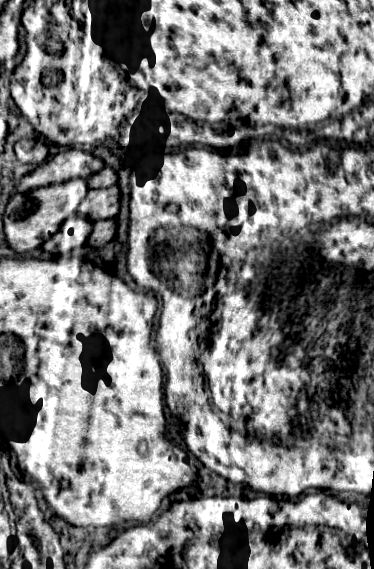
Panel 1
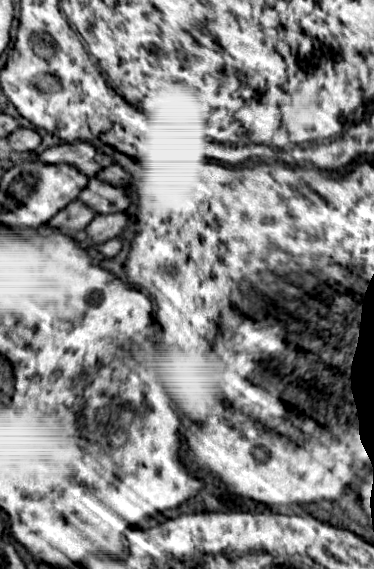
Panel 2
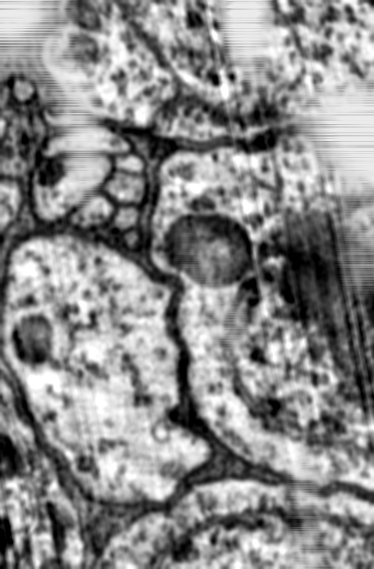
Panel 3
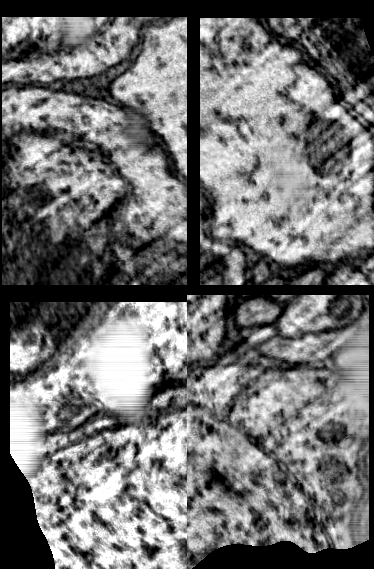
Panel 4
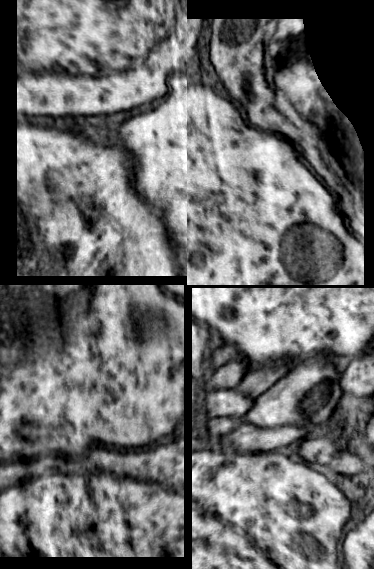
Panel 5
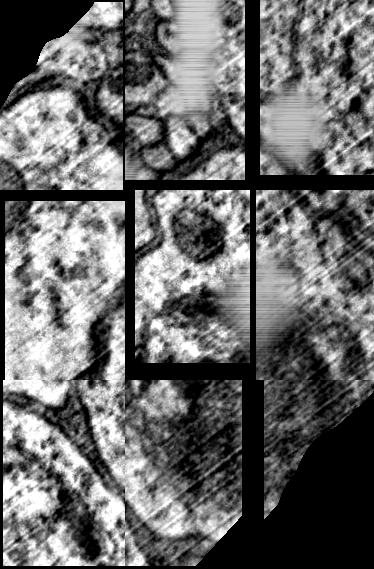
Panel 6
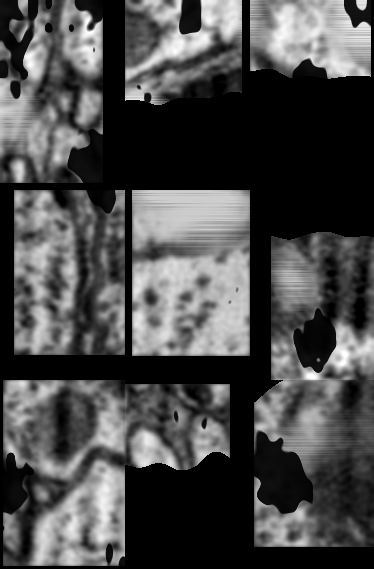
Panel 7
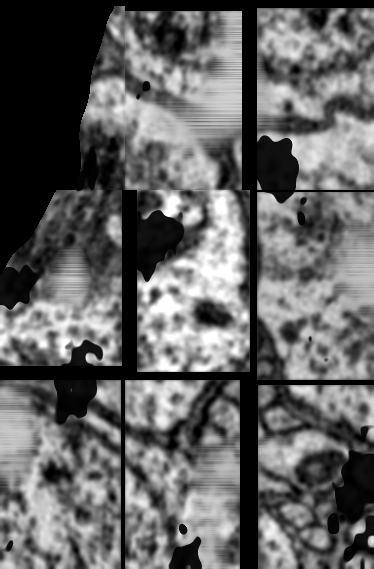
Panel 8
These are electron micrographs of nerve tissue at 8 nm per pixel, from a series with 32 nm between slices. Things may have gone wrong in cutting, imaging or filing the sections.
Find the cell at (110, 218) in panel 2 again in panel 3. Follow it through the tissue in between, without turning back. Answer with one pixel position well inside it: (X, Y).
(126, 218)

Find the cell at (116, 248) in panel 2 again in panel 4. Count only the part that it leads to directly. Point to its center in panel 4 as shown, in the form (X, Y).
(261, 271)

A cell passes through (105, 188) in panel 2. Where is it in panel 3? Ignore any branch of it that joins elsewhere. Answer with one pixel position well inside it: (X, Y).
(124, 190)

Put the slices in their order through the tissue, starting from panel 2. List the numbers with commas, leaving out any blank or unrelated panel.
2, 8, 5, 6, 7, 4, 1, 3

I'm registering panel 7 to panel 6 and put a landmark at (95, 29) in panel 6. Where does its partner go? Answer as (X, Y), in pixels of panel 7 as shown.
(172, 446)

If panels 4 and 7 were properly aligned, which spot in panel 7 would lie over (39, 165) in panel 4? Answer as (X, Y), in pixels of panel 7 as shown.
(347, 350)

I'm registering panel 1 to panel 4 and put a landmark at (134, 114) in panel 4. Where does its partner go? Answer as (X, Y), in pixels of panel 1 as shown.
(182, 441)

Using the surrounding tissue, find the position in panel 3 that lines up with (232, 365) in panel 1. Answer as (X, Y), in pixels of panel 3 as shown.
(265, 351)

